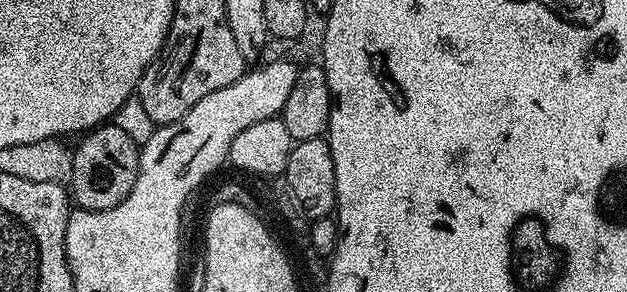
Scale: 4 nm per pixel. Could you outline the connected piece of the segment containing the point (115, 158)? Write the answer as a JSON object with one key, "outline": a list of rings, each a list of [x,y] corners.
{"outline":[[[113,122],[99,124],[79,140],[82,141],[78,148],[73,149],[74,165],[69,182],[73,203],[78,208],[99,212],[124,202],[138,177],[139,145],[134,144],[132,138],[128,138],[128,134],[124,134],[124,130]]]}

